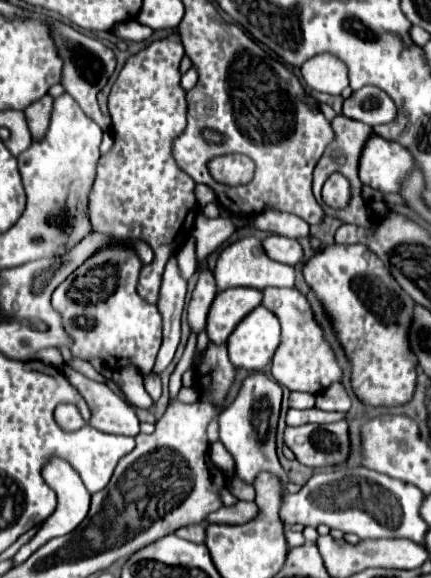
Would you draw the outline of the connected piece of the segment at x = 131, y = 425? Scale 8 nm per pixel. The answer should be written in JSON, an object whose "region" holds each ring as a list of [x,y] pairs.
{"region":[[[77,388],[77,390],[91,408],[89,420],[91,426],[107,434],[123,434],[123,436],[139,434],[139,420],[135,416],[135,408],[129,406],[115,392],[111,392],[109,388]]]}

